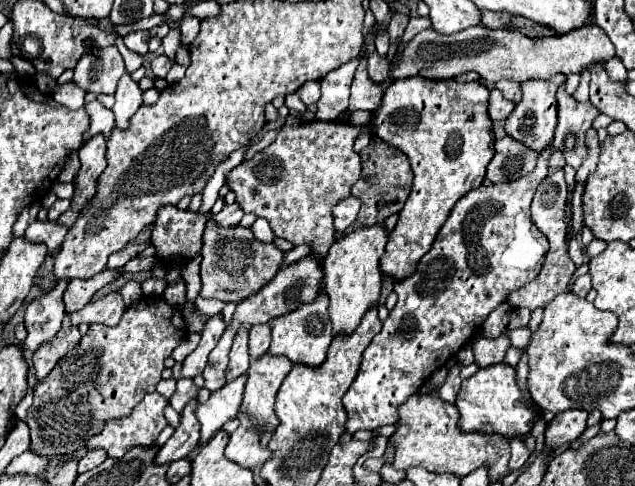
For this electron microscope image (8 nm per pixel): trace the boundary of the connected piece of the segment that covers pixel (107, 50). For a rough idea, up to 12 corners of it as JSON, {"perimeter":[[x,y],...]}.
{"perimeter":[[117,47],[83,55],[73,81],[95,95],[113,93],[125,73]]}

